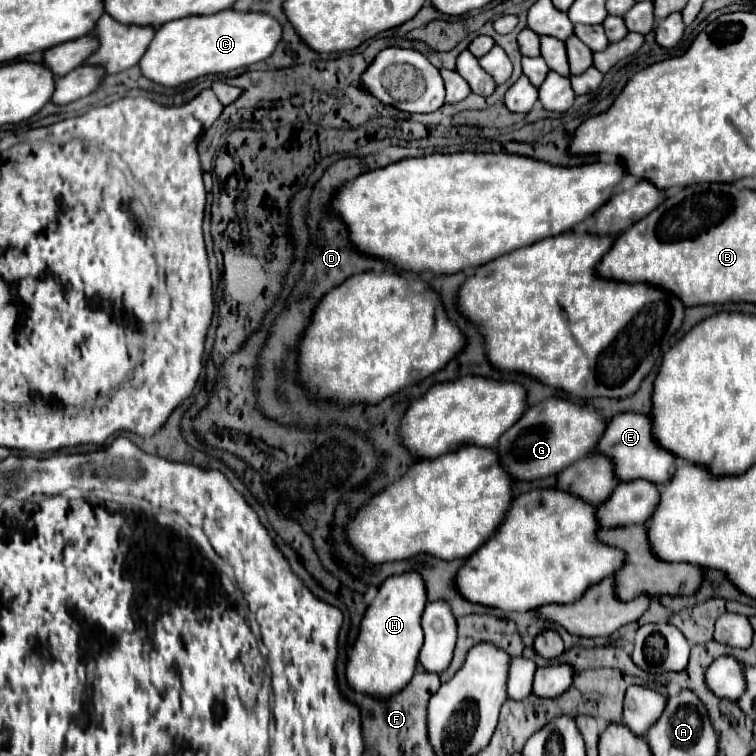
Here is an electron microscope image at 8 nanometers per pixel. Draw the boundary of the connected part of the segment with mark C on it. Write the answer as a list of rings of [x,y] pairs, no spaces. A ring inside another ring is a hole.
[[[224,9],[212,15],[192,15],[180,21],[168,21],[156,31],[148,51],[140,59],[142,73],[166,87],[180,87],[200,75],[226,73],[248,67],[270,57],[282,41],[282,25],[262,11]]]

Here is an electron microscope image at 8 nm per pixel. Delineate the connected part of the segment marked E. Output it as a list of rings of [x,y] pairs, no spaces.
[[[622,413],[616,415],[608,423],[608,433],[604,433],[604,441],[600,441],[598,451],[608,449],[608,453],[616,453],[618,465],[616,473],[620,473],[620,481],[630,481],[630,479],[648,479],[654,483],[660,483],[662,487],[668,485],[672,473],[670,469],[674,467],[676,455],[666,451],[652,435],[652,417],[642,415],[642,413]]]

